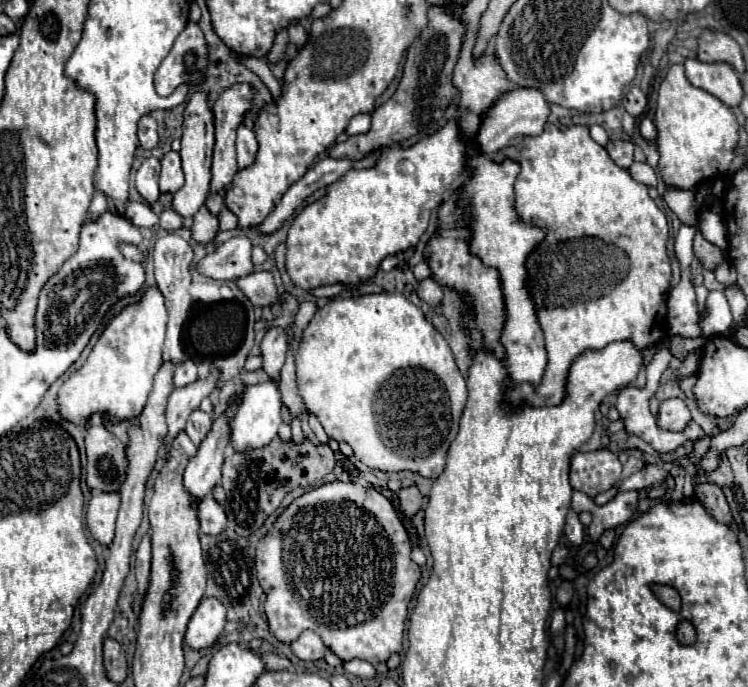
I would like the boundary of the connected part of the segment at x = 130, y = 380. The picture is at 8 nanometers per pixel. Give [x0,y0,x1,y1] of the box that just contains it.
[56,287,166,425]

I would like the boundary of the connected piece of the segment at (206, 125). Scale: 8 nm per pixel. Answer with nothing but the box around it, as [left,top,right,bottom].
[172,93,215,217]

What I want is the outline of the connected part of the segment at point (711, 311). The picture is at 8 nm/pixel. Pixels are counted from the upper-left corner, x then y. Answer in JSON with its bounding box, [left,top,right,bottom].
[702,293,732,337]

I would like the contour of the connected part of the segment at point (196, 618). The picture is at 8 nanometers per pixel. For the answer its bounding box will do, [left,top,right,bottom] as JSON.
[186,597,226,649]

